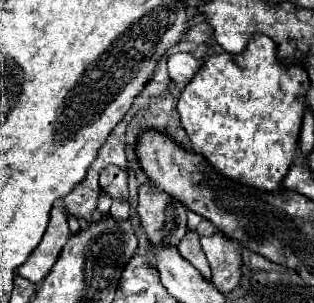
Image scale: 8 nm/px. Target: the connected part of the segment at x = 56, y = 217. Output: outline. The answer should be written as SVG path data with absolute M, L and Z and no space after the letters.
M51 209L51 219L49 219L49 227L45 229L45 235L41 239L41 243L37 245L37 249L29 255L29 259L17 269L17 275L39 283L45 279L45 275L49 273L49 269L53 267L53 263L57 261L63 245L67 243L71 231L67 225L67 217L61 209Z

